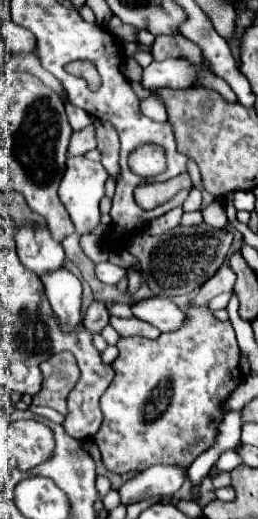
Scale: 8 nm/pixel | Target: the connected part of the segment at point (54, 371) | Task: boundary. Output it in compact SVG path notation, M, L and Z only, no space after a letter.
M60 351L40 365L44 383L42 391L32 397L34 405L48 405L66 415L66 395L80 378L80 369L70 351Z

